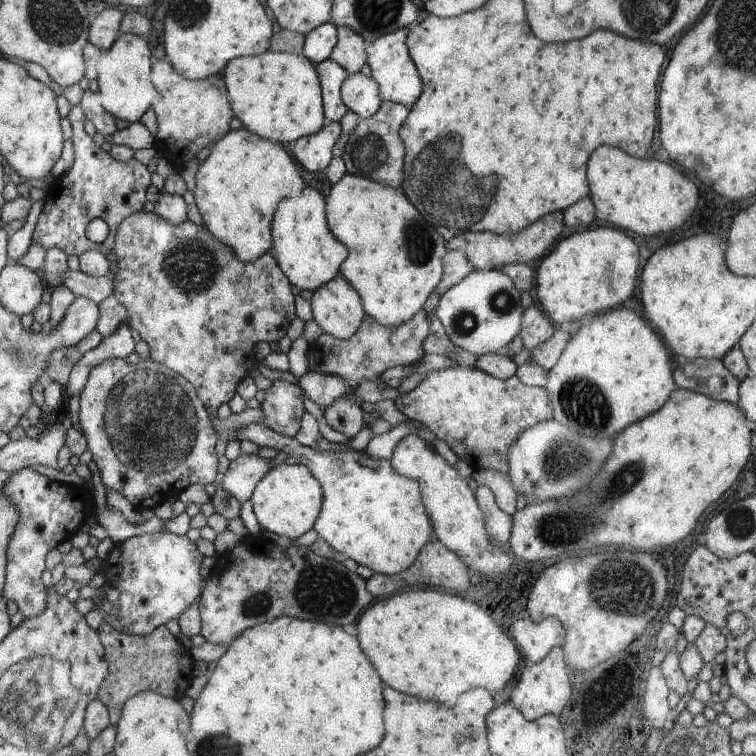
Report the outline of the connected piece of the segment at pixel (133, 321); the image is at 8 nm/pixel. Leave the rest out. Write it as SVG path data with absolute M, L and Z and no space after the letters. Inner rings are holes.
M138 212L134 216L130 216L122 222L118 228L117 239L114 244L114 254L118 260L118 274L113 275L114 280L114 296L126 307L130 312L128 316L127 326L130 329L136 330L142 337L142 341L148 344L150 349L150 358L152 362L166 366L173 372L180 374L185 380L188 380L194 388L198 399L203 403L203 406L210 412L211 415L218 414L218 406L226 404L234 394L236 394L236 386L238 382L248 376L250 368L256 365L254 358L254 346L258 342L279 342L282 336L286 336L286 326L292 318L296 318L294 312L294 294L292 294L292 286L288 282L289 278L285 276L284 270L280 268L278 261L269 252L254 262L245 262L233 253L233 250L228 245L222 244L217 240L204 225L198 226L189 219L184 224L170 224L170 221L164 220L155 212Z

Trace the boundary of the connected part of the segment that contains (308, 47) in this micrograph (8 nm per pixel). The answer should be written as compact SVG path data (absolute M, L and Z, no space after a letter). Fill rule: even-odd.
M326 23L321 27L314 28L314 31L305 36L303 56L306 56L306 59L312 61L315 66L329 59L337 44L338 30L334 24Z

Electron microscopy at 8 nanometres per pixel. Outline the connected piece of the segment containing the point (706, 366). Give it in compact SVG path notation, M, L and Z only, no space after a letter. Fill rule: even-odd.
M720 359L681 360L675 380L680 389L702 393L714 400L736 405L739 399L739 380Z

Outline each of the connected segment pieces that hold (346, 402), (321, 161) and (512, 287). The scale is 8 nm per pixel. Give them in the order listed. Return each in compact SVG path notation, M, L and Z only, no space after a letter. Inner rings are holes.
M347 397L338 398L324 410L326 422L346 438L354 438L358 435L365 423L364 416L365 412L361 406Z
M330 122L320 132L294 141L291 147L294 160L308 172L326 171L341 132L340 122Z
M475 268L440 296L435 312L454 346L480 356L509 345L519 334L522 307L520 291L509 276L496 269Z

